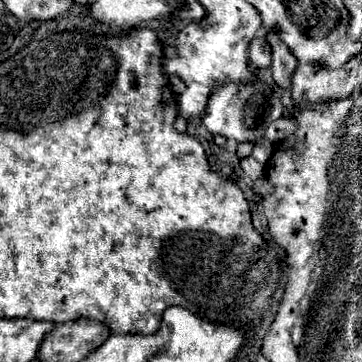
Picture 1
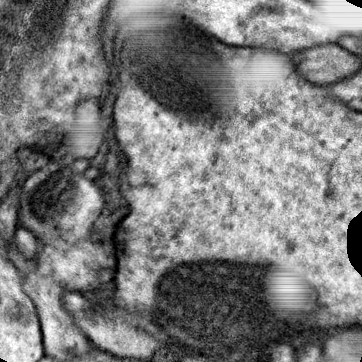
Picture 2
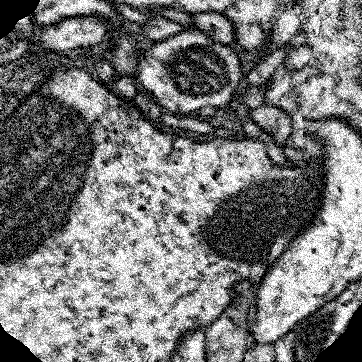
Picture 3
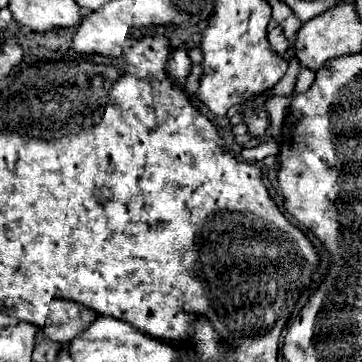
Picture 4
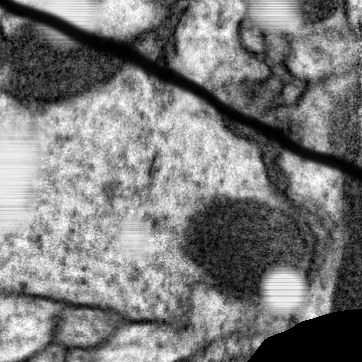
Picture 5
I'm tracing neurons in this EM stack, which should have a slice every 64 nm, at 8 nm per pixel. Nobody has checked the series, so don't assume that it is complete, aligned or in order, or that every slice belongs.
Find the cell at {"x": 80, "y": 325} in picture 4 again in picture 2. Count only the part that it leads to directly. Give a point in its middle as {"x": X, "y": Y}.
{"x": 323, "y": 64}

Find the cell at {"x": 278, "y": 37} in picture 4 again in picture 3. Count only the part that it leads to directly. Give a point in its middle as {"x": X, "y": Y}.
{"x": 158, "y": 29}

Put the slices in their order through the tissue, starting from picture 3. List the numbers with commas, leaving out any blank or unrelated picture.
3, 2, 1, 5, 4

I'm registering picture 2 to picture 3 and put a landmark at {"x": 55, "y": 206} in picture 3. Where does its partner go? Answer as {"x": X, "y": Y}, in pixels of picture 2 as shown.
{"x": 248, "y": 279}

